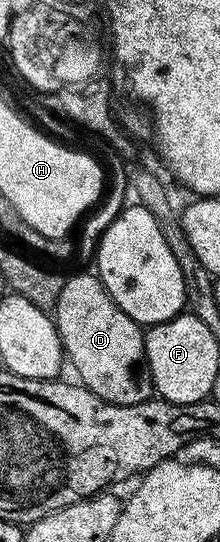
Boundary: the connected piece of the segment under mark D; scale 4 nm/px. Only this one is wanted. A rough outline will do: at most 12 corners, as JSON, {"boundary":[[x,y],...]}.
{"boundary":[[93,271],[52,310],[83,388],[132,406],[155,395],[146,337]]}

